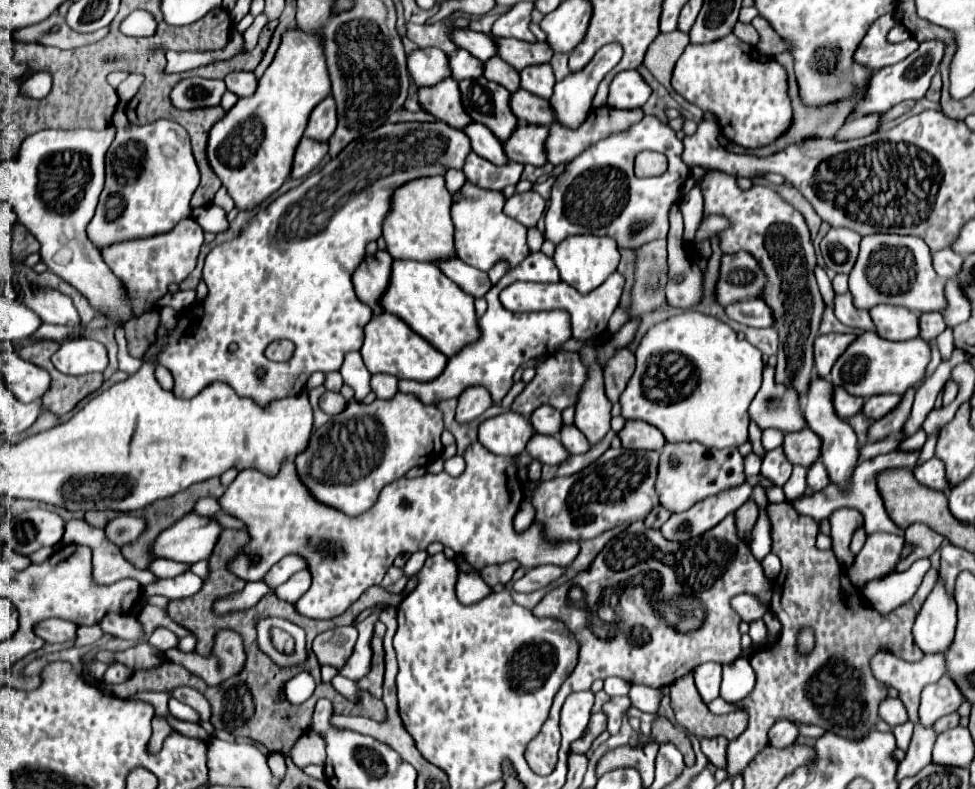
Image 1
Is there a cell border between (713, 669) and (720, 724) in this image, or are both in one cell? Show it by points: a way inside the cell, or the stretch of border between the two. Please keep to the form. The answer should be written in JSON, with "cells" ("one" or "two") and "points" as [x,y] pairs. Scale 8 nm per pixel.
{"cells":"two","points":[[697,687],[699,693],[701,694],[701,697],[703,698],[703,701],[706,704],[708,704]]}

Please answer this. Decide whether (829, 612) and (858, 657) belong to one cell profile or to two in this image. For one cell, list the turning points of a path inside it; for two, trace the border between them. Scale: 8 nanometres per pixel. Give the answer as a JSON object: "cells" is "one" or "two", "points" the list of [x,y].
{"cells":"one","points":[[856,629]]}

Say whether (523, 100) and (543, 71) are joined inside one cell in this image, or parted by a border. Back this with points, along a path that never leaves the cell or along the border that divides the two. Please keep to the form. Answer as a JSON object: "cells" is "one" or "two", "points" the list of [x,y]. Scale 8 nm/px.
{"cells":"two","points":[[520,88],[526,89],[527,91],[529,91],[529,93],[537,95],[537,97],[542,97],[543,99],[549,100]]}

